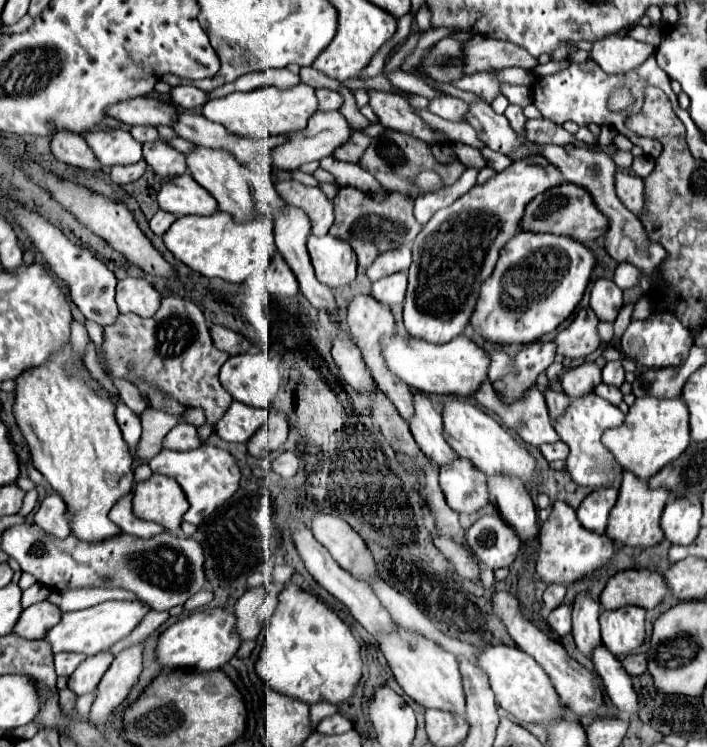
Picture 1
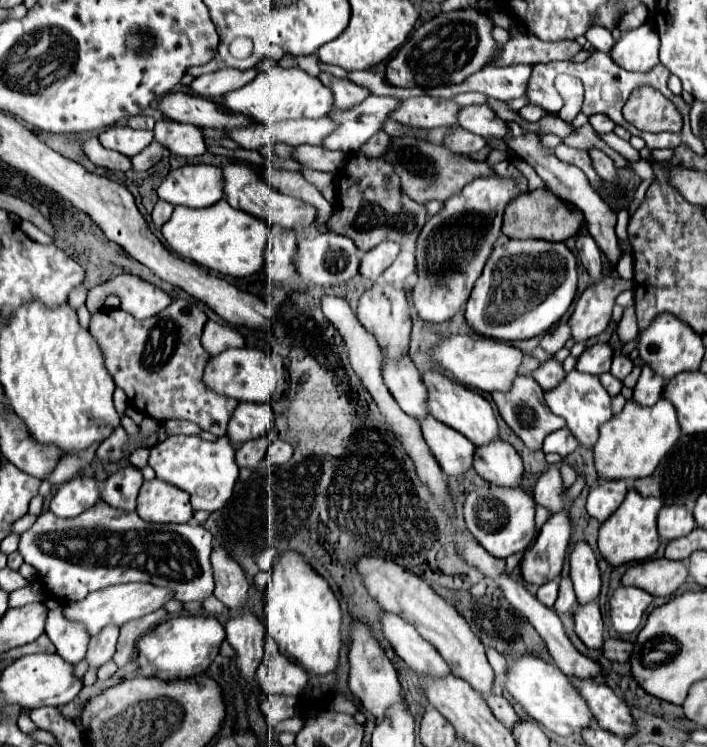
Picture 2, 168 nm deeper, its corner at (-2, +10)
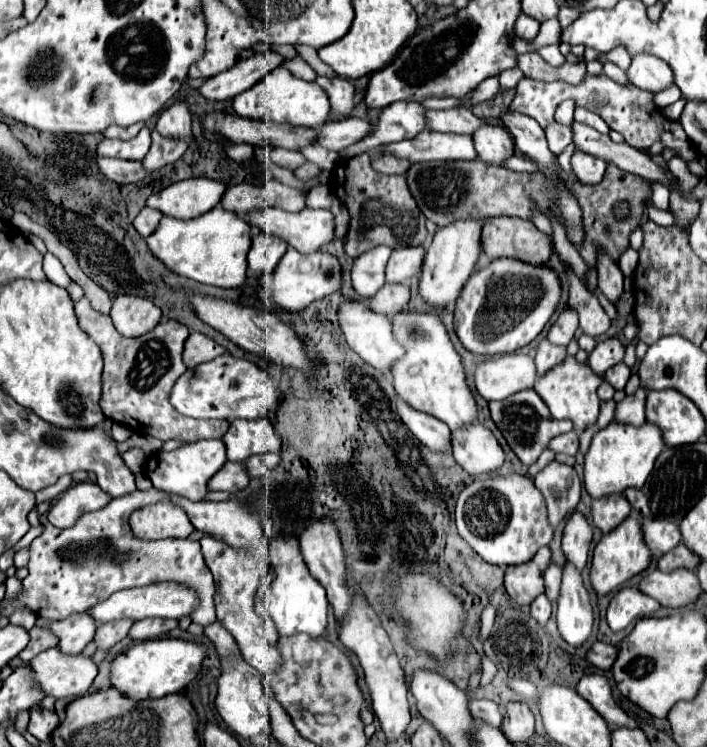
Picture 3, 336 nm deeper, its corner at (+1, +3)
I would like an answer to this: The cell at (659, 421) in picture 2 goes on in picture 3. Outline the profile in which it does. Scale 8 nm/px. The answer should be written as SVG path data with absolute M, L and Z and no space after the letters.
M609 423L605 429L597 431L591 439L591 447L585 455L585 489L597 499L601 495L623 493L629 487L641 487L649 473L653 471L655 459L665 449L663 431L653 423L643 423L639 427L627 423Z

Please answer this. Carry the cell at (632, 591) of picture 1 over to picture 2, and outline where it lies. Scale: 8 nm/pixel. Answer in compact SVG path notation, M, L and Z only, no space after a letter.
M658 558L634 564L624 576L622 586L644 588L652 596L672 596L688 578L688 566L678 560Z

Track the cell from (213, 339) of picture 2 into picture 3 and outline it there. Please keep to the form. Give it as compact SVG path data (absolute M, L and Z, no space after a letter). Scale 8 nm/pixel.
M193 331L189 335L189 339L185 341L183 359L185 359L187 367L197 367L199 363L207 363L207 361L211 361L223 353L225 353L225 347L215 343L211 337Z

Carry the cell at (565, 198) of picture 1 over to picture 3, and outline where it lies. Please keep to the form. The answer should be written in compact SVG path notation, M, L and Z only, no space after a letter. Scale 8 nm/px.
M493 217L483 225L483 251L489 259L515 257L541 265L551 257L553 243L527 219Z

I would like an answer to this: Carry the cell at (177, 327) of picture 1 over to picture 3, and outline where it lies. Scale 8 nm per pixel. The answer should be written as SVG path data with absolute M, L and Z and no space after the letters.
M85 297L75 303L75 315L79 327L99 345L105 359L101 395L101 409L105 411L105 417L127 425L137 435L153 435L163 441L221 439L225 435L225 431L229 429L229 421L185 417L169 403L175 381L187 371L187 365L183 363L183 347L185 339L189 337L189 329L185 325L175 319L165 319L153 331L141 337L123 337L113 327L111 317L93 311Z

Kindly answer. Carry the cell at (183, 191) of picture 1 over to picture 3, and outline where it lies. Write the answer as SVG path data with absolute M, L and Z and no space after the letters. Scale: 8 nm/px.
M185 179L151 195L147 205L177 219L193 219L211 211L225 195L225 183L215 179Z

